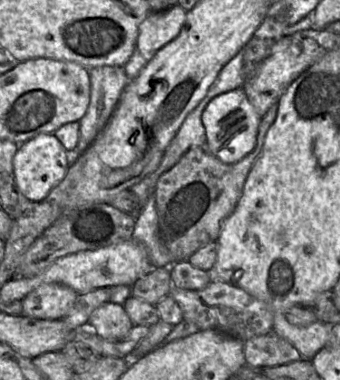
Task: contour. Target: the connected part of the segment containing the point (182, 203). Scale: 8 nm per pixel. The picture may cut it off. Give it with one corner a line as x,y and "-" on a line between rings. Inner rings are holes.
274,104
261,118
255,148
240,161
231,164
222,162
205,142
188,150
175,166
159,177
155,188
158,233
171,257
171,265
189,261
198,249
218,240
223,224
242,196
246,178
262,150
277,111
278,104

